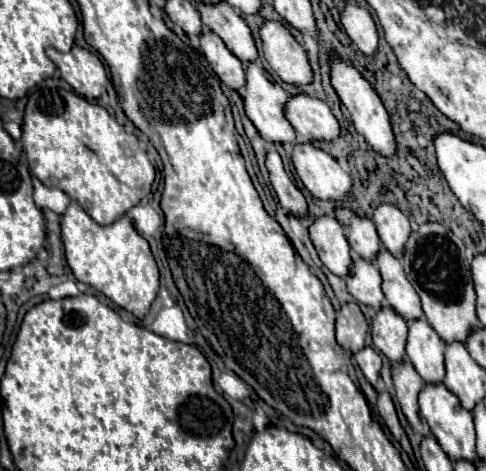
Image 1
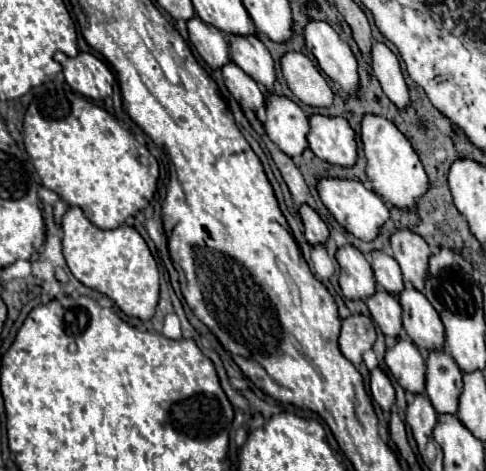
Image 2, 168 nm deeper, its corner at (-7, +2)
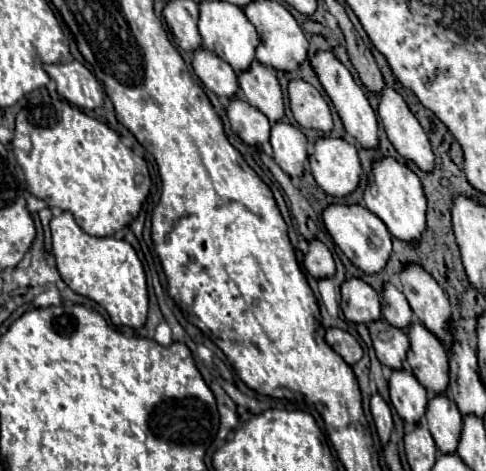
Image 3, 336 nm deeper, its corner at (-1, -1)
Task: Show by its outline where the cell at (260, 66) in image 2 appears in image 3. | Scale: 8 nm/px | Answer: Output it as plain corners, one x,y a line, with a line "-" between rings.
257,59
253,61
253,67
245,71
245,75
239,75
239,89
247,103
255,105
261,113
265,113
271,123
279,121
285,115
283,95
277,77
269,67
257,63

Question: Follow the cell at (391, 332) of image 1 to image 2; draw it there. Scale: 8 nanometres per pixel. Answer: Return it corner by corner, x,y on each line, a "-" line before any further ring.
401,336
391,344
391,348
387,348
385,364
405,392
425,392
425,360
419,348
415,348
415,344
407,340
407,336

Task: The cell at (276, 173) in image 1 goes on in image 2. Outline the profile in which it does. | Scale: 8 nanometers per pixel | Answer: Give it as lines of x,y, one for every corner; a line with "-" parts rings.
303,204
301,206
301,218
303,218
303,224
305,224
305,240
311,246
325,244
327,238
329,238
329,230
327,230
325,222
317,216
317,212
311,210
307,204

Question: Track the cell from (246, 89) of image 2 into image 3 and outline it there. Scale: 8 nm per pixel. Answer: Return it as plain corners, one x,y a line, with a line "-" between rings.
239,95
227,101
227,117
233,133
237,133
245,143
261,145
269,141
269,119
265,119
265,115
257,111
257,107
245,103
245,99
241,99

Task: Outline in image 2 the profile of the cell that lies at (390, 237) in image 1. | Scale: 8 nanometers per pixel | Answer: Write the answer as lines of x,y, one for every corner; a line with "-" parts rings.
399,230
395,232
395,236
391,236
391,254
401,266
405,282
421,292
425,288
429,258
433,256
427,242
415,232

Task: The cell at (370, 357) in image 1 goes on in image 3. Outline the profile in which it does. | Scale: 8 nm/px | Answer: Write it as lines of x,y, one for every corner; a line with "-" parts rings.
379,393
371,395
371,415
379,433
381,443
385,445
389,441
391,429
393,429
393,419
391,419
391,407
385,403
385,399

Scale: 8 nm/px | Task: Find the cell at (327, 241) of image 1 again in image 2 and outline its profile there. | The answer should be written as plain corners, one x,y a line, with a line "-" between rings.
343,246
337,252
337,262
341,268
339,284
343,296
349,300
367,300
375,294
375,276
371,264
353,246

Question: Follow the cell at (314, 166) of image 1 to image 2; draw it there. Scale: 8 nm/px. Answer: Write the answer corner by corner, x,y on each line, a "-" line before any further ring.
323,178
319,182
319,196
321,196
325,208
331,212
331,216
347,232
351,232
359,240
365,240
365,242
375,240
377,234
381,232
381,226
389,220
387,204
383,204
383,200
379,200
379,196
369,192
361,182
339,180
339,178

